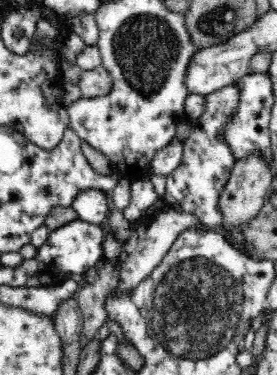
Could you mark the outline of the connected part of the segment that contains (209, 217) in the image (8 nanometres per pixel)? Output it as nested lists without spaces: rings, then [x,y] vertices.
[[[233,85],[222,88],[212,95],[206,95],[207,108],[195,120],[190,137],[184,142],[181,162],[171,174],[166,175],[165,194],[160,197],[161,202],[164,202],[163,212],[180,212],[182,215],[193,216],[194,220],[207,228],[222,225],[222,217],[217,210],[217,194],[227,182],[235,162],[233,155],[229,154],[229,149],[218,136],[221,133],[222,121],[233,109],[235,96],[237,93],[233,90]]]

